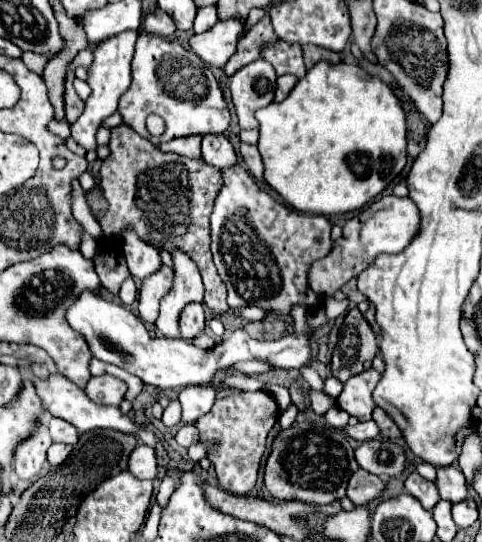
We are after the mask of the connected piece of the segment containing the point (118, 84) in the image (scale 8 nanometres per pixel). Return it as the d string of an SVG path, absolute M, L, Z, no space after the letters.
M123 32L119 36L113 36L101 42L97 48L93 48L95 60L89 66L89 80L87 80L93 92L85 102L85 112L81 114L81 118L75 124L71 124L71 136L87 150L97 150L97 142L95 142L97 128L101 128L105 118L117 112L119 98L131 84L131 58L133 58L137 36L139 36L137 32Z

